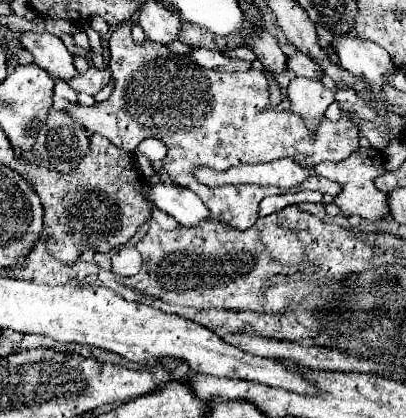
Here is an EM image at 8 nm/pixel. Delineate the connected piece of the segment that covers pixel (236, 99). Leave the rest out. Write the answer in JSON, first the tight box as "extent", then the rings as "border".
{"extent":[65,25,359,231],"border":[[[123,25],[113,31],[113,35],[109,39],[109,49],[111,49],[109,67],[111,67],[112,77],[115,79],[115,89],[113,89],[111,97],[107,101],[95,103],[93,107],[83,107],[83,105],[75,103],[75,105],[71,105],[71,109],[65,109],[65,113],[75,123],[83,125],[87,131],[107,137],[115,147],[119,147],[123,151],[133,151],[139,145],[139,141],[143,141],[145,137],[163,139],[169,147],[167,157],[163,159],[165,171],[169,173],[173,183],[187,187],[201,197],[205,207],[211,211],[211,219],[223,221],[229,227],[243,231],[243,229],[253,227],[253,223],[259,217],[259,203],[261,203],[261,199],[265,199],[269,195],[311,189],[311,191],[329,193],[335,197],[341,191],[341,187],[337,183],[315,175],[315,177],[309,177],[307,181],[299,183],[293,189],[261,187],[261,185],[223,185],[223,187],[211,189],[211,193],[205,193],[205,187],[201,183],[197,183],[195,177],[191,175],[191,169],[195,165],[207,165],[215,171],[227,171],[229,167],[237,167],[243,163],[267,163],[267,161],[275,161],[281,157],[293,157],[297,163],[301,163],[305,167],[313,167],[321,161],[343,161],[359,147],[359,129],[353,121],[343,119],[343,121],[333,123],[327,117],[323,117],[319,127],[315,129],[315,133],[309,135],[307,123],[303,123],[303,119],[299,119],[299,115],[295,115],[291,109],[275,111],[271,107],[271,87],[269,87],[269,79],[265,77],[263,71],[249,69],[249,71],[237,71],[237,73],[225,73],[225,71],[219,73],[219,71],[199,67],[197,63],[187,59],[187,55],[175,55],[165,45],[153,43],[149,39],[145,43],[137,45],[131,39],[129,25]]]}

